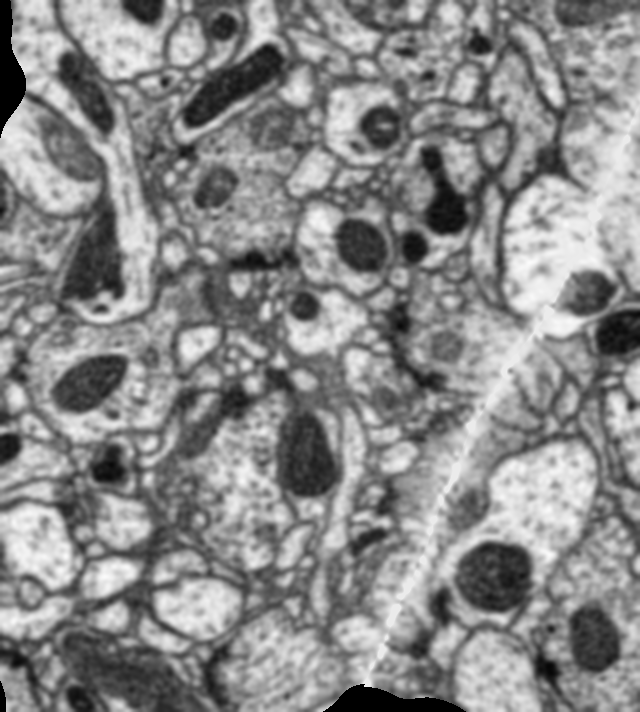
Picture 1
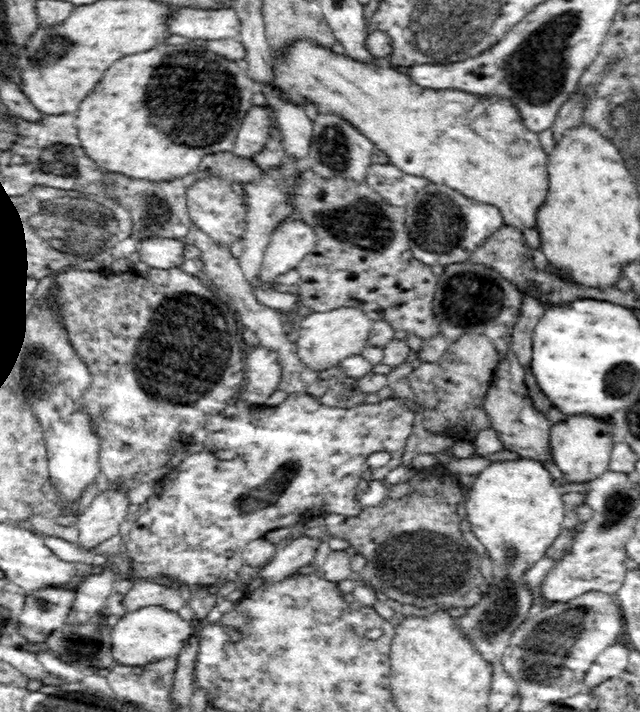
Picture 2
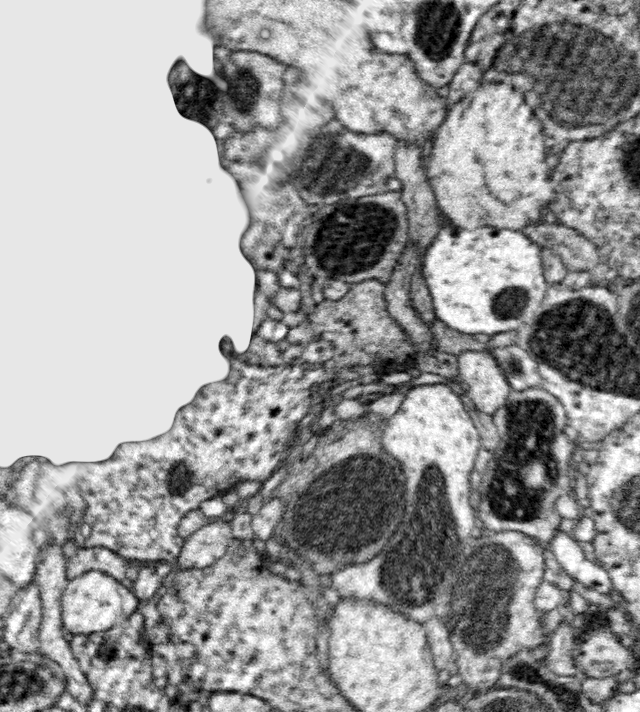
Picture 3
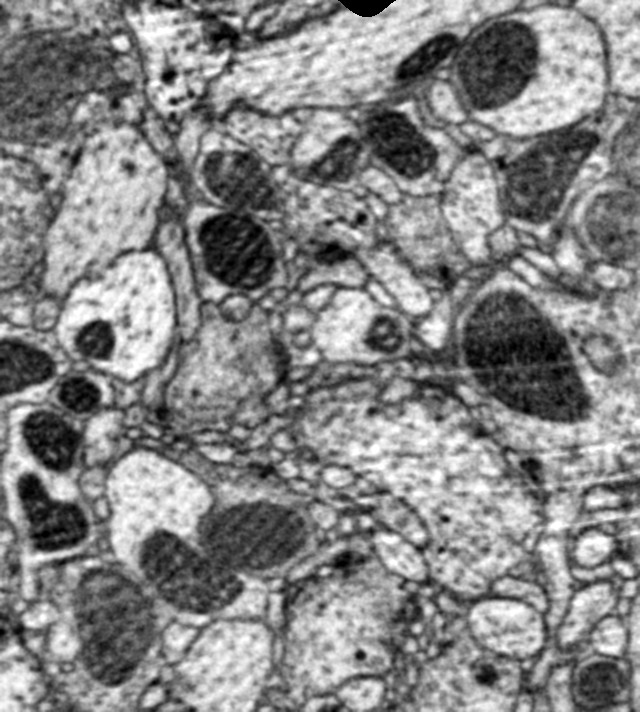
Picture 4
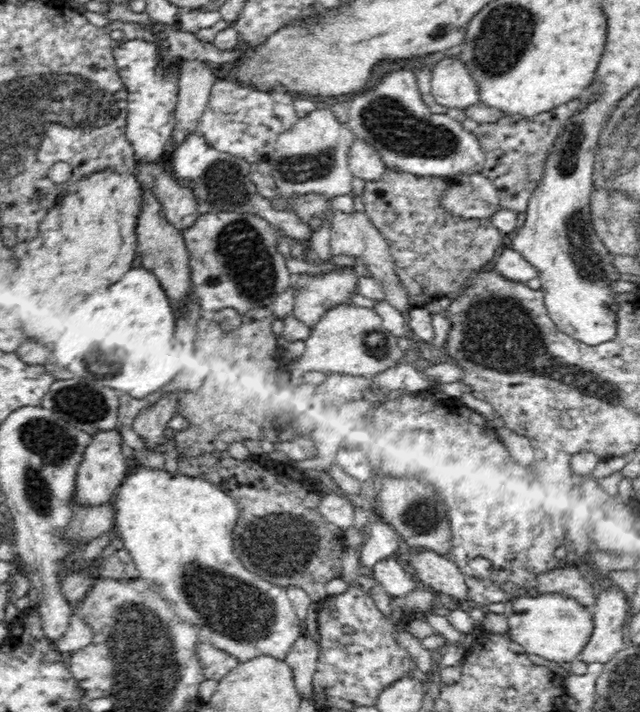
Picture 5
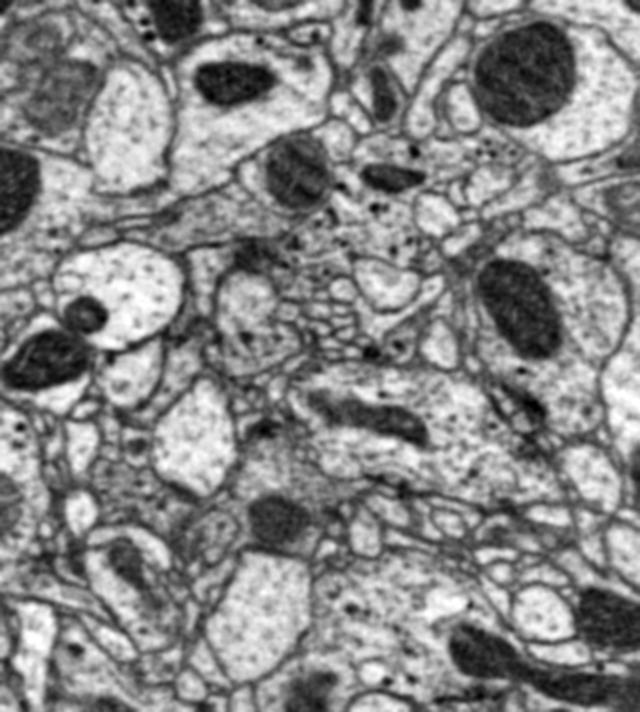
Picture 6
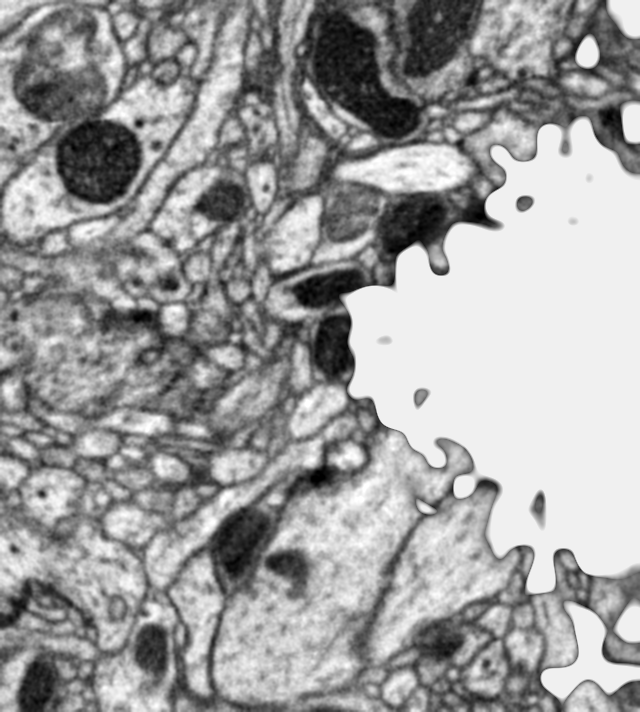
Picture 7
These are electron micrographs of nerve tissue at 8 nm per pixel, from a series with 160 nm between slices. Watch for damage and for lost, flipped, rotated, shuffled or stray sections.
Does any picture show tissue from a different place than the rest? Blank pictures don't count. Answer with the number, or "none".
7

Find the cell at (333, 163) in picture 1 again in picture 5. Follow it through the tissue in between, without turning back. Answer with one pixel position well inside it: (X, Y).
(354, 235)

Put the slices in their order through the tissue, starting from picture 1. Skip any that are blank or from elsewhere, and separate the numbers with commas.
1, 5, 4, 3, 2, 6

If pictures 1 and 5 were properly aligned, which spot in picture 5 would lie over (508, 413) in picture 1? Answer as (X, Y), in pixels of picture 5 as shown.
(205, 459)

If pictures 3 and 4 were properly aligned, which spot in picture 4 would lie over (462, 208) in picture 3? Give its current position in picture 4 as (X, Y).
(137, 230)

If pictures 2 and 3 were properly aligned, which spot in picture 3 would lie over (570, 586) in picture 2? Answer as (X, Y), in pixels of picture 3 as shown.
(492, 519)

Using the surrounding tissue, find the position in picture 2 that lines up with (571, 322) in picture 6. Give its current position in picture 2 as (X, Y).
(141, 349)

